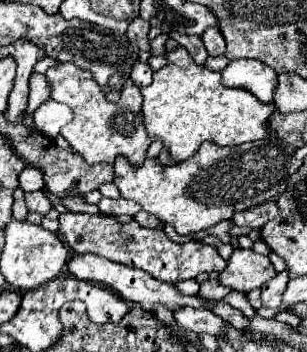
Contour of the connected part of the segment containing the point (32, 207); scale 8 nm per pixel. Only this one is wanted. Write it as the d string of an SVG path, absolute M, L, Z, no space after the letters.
M45 191L25 193L25 205L27 205L29 211L35 211L39 215L47 215L51 211L51 201L47 199Z

